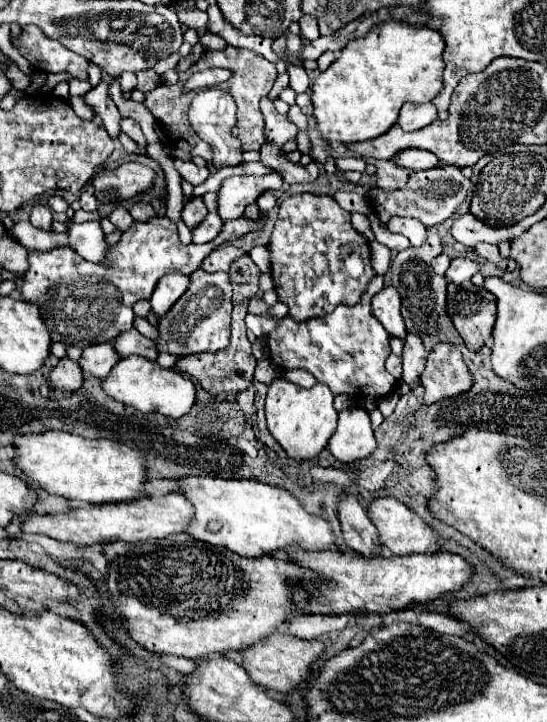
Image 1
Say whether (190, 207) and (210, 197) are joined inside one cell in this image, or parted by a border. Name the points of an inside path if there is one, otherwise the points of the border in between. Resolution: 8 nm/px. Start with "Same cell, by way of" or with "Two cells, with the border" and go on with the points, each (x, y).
Two cells, with the border (191, 231), (208, 215), (207, 207), (202, 198)

